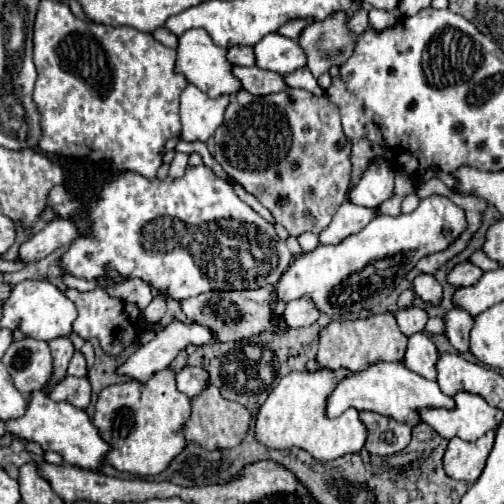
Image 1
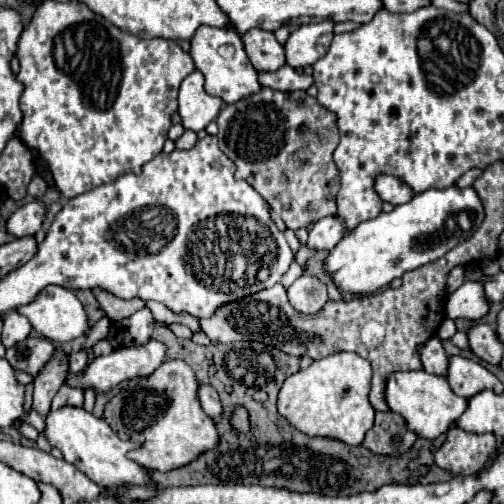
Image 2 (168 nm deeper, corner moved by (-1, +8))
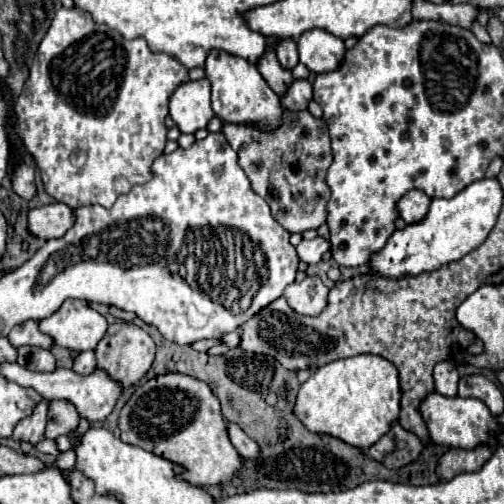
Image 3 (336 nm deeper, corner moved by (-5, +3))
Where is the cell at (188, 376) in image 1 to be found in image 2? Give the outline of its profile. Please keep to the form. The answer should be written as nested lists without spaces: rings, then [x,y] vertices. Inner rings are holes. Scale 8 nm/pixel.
[[[199,386],[199,400],[209,418],[213,418],[215,422],[219,422],[223,418],[223,408],[221,408],[219,396],[211,386]]]

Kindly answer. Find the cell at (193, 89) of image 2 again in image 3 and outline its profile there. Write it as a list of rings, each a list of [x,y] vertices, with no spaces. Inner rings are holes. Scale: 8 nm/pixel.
[[[207,79],[189,81],[175,89],[175,93],[171,95],[169,115],[173,117],[181,133],[195,133],[197,129],[207,127],[209,121],[215,117],[209,91],[211,85]]]

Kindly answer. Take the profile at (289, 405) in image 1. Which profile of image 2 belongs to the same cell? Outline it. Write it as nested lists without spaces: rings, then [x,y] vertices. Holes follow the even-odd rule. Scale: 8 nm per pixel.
[[[337,352],[315,360],[309,368],[299,370],[283,382],[277,400],[279,414],[307,436],[327,436],[349,446],[359,446],[375,416],[375,408],[369,402],[371,378],[371,364],[355,352]]]

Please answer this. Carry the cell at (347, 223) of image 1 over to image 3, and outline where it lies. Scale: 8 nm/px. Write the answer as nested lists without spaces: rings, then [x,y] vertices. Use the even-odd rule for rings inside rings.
[[[315,237],[315,239],[311,239],[311,241],[305,241],[305,239],[303,239],[303,241],[297,245],[297,255],[299,255],[299,259],[303,259],[307,265],[319,263],[321,257],[323,257],[323,253],[327,253],[327,251],[331,251],[331,241],[325,239],[325,237]]]

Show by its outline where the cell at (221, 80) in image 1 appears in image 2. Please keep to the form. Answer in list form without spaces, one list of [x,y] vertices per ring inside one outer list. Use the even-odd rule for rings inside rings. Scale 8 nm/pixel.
[[[201,26],[191,40],[191,58],[195,62],[195,68],[201,70],[205,76],[205,92],[211,96],[219,96],[225,104],[235,104],[245,96],[261,92],[257,70],[249,64],[241,36],[233,30]]]

